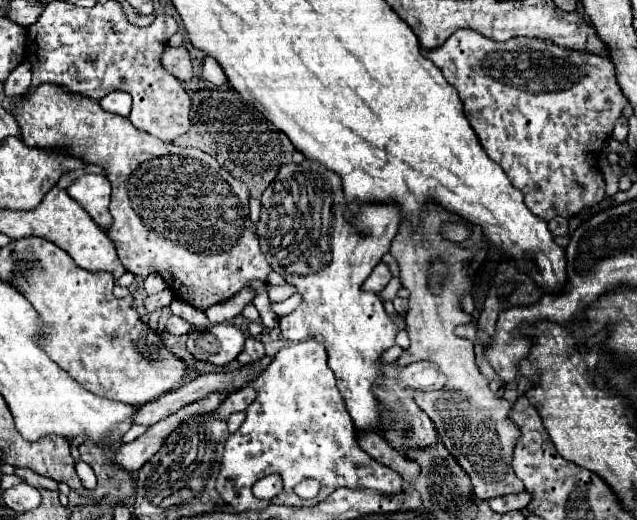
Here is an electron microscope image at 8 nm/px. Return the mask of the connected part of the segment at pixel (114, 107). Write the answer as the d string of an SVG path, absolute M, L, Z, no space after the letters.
M113 91L109 95L105 95L99 105L109 111L109 113L117 113L117 115L123 115L127 117L129 111L131 111L131 95L123 93L123 91Z

